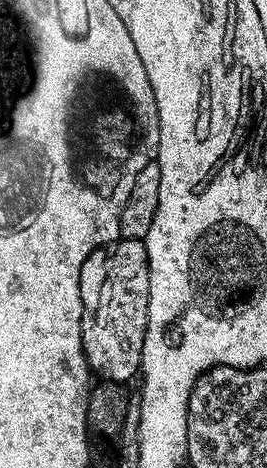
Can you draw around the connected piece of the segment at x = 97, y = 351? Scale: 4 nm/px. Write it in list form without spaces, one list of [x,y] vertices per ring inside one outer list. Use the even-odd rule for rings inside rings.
[[[122,238],[84,260],[80,272],[82,350],[99,379],[130,384],[133,378],[135,381],[139,377],[148,328],[149,287],[148,252],[143,239]]]

